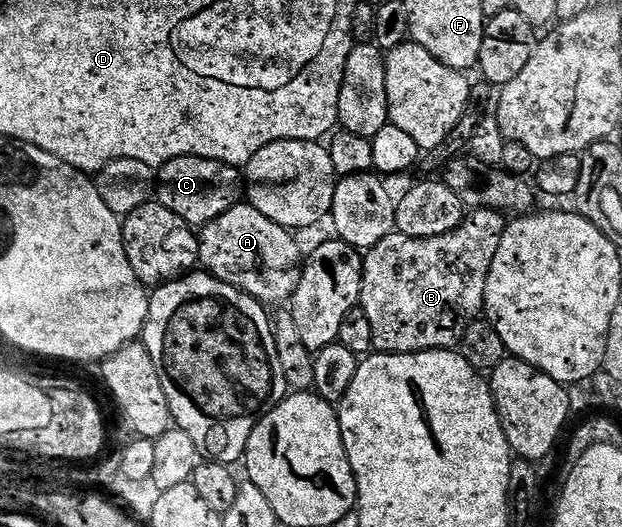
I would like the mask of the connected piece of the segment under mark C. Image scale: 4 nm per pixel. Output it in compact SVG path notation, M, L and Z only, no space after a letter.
M181 157L161 166L156 181L156 197L168 211L180 215L191 227L212 223L224 211L239 204L244 197L244 177L233 165L213 161L207 157Z

